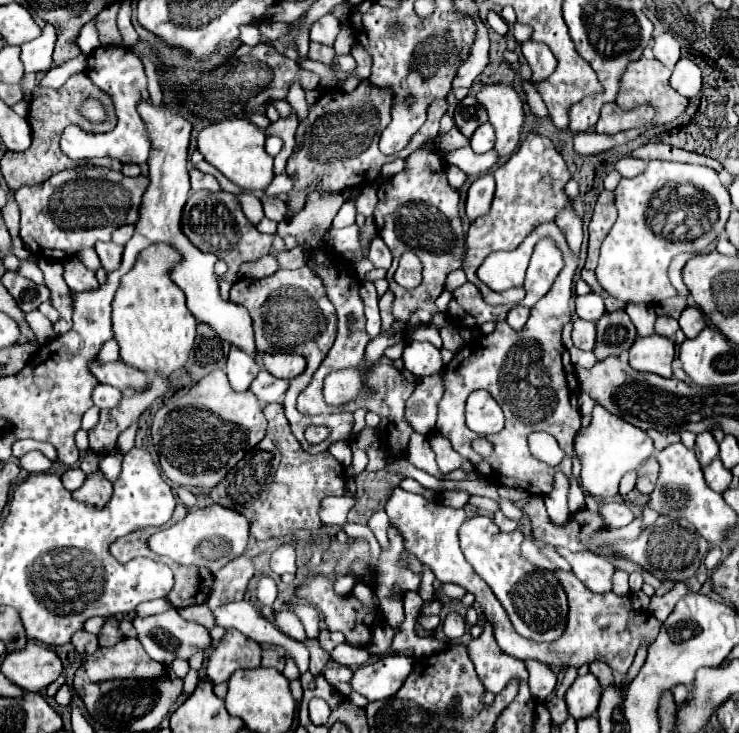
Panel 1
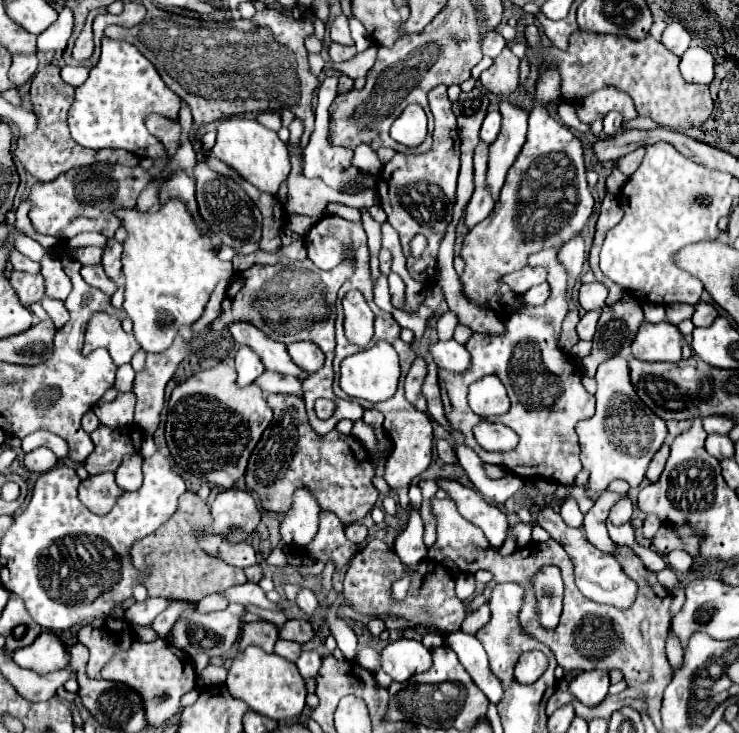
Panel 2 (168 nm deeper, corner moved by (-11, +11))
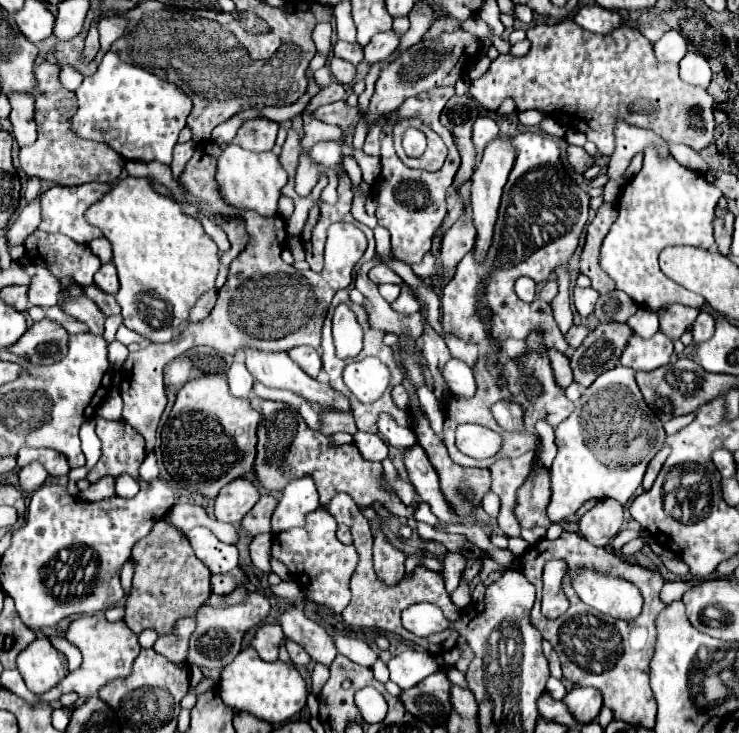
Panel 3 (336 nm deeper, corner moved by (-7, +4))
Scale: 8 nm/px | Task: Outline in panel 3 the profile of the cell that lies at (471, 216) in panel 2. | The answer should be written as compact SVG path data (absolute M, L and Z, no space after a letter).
M456 222L442 238L440 244L440 254L438 254L438 264L442 270L454 270L458 262L464 258L474 248L474 234L476 228L472 222L460 224Z

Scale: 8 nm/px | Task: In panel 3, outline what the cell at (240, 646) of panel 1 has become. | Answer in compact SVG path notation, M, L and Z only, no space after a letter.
M264 624L258 628L252 646L256 648L256 652L260 654L262 660L274 662L278 660L278 650L280 644L284 642L284 632L280 628L280 624Z

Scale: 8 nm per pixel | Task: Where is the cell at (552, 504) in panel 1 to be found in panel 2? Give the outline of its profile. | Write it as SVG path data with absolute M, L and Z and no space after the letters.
M572 497L572 499L566 499L566 501L562 503L560 515L562 515L562 519L564 519L570 527L582 527L584 515L582 515L582 511L578 509L578 503L576 503L574 497Z

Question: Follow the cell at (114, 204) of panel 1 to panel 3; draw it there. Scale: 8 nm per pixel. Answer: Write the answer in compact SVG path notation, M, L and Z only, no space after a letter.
M88 182L88 184L80 184L80 186L52 186L50 190L46 190L42 194L42 224L40 230L44 232L58 232L64 234L68 238L72 238L74 242L80 244L88 244L94 238L100 238L100 230L92 228L92 224L88 224L84 220L84 212L86 208L92 206L92 202L98 202L106 192L110 192L108 184L102 182Z

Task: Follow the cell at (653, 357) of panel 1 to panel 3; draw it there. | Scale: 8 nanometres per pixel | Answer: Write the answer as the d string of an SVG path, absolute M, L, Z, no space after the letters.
M656 332L652 338L640 338L634 334L620 356L620 364L636 372L638 370L650 372L668 364L672 352L674 352L672 340L662 332Z

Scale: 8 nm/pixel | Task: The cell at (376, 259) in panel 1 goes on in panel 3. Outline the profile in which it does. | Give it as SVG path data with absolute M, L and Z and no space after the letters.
M386 264L374 266L374 268L370 270L368 276L370 276L370 280L372 280L374 284L384 284L384 282L390 282L390 284L402 284L402 278L400 278L396 272L392 272L392 268L386 266Z

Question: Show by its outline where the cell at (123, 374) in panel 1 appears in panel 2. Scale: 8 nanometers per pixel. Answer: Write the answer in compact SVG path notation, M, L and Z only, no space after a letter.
M96 313L96 317L92 317L92 321L88 323L84 355L92 353L98 347L108 349L116 367L130 363L132 357L140 351L140 345L136 343L134 335L126 333L120 327L120 321L116 321L114 317L108 317L106 313Z

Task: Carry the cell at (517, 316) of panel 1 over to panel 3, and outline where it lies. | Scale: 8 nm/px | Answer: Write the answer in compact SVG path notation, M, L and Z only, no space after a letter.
M548 280L542 290L540 290L540 300L544 302L552 302L552 298L558 294L558 282L556 280Z

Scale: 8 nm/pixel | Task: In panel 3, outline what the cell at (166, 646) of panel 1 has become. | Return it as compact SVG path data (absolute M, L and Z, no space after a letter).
M248 592L246 600L240 602L240 604L202 606L196 614L196 630L190 636L188 662L196 664L200 668L208 668L208 670L214 670L214 668L222 670L240 652L244 634L250 628L258 626L268 614L270 614L270 602L262 592Z

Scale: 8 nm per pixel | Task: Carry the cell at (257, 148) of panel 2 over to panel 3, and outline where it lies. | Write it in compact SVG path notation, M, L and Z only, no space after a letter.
M228 146L218 160L216 184L220 188L222 200L232 208L254 210L264 218L276 216L278 200L282 196L282 188L284 188L286 180L288 180L288 176L272 152L256 154L256 152L242 150L240 146Z

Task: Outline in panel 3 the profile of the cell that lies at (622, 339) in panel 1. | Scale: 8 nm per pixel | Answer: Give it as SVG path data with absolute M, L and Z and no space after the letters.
M600 322L570 356L574 382L588 388L602 372L614 368L630 336L628 324Z

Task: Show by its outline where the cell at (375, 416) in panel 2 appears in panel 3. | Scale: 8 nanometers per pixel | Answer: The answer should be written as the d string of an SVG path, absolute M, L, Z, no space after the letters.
M356 432L354 434L354 444L362 452L362 458L368 462L382 462L388 458L388 446L378 434L366 434L366 432Z

